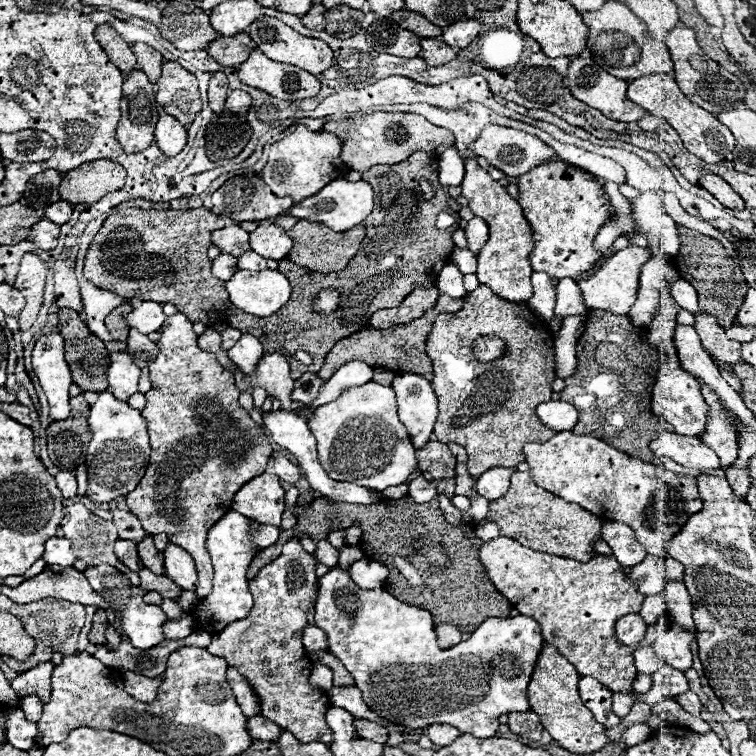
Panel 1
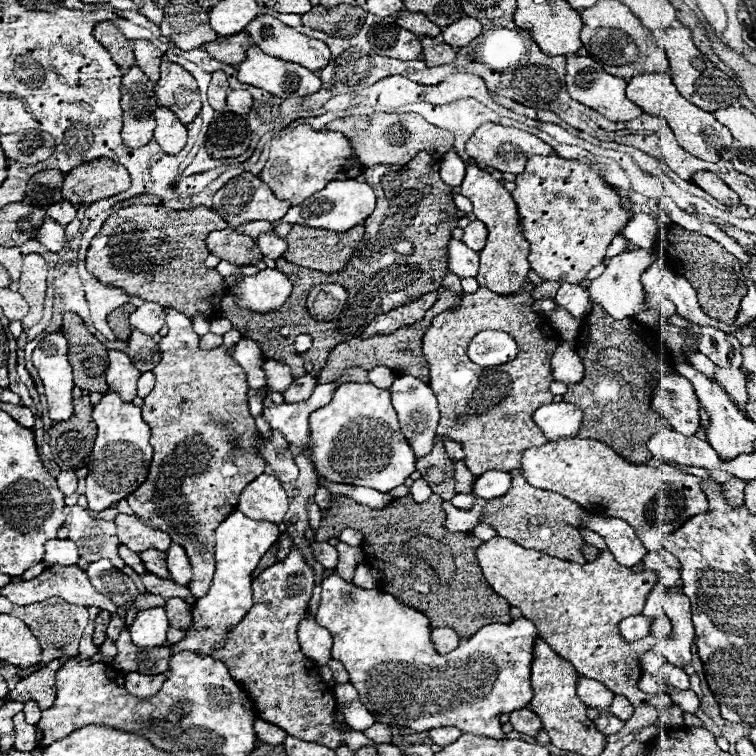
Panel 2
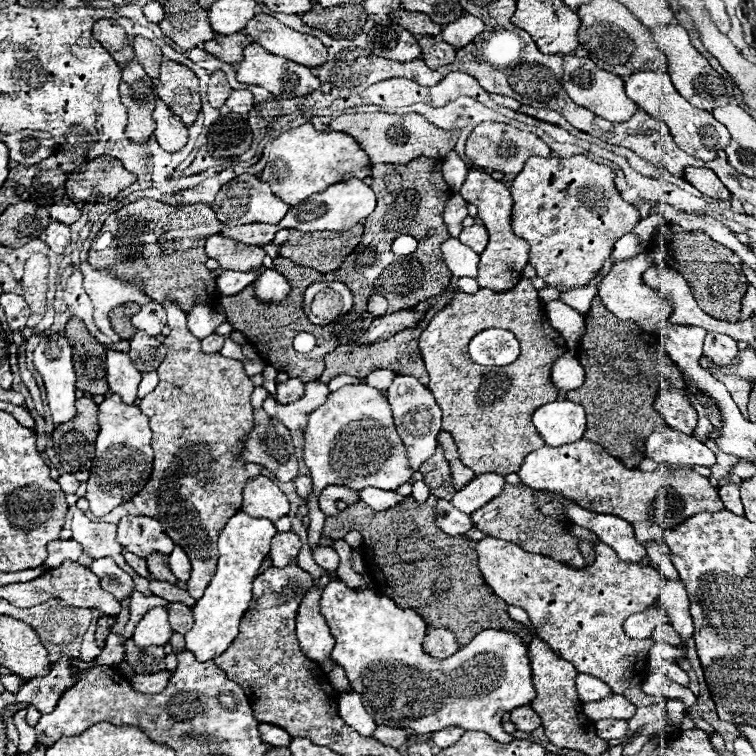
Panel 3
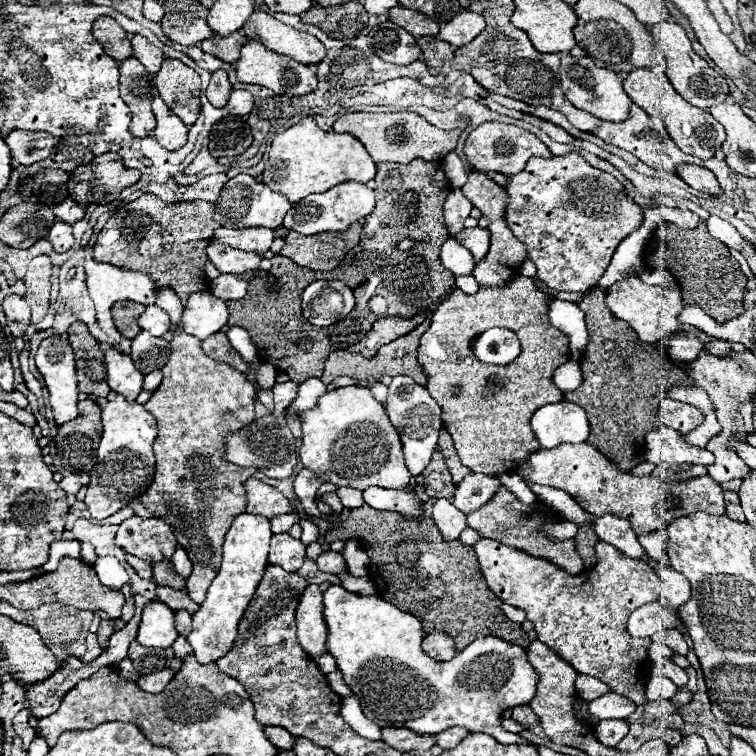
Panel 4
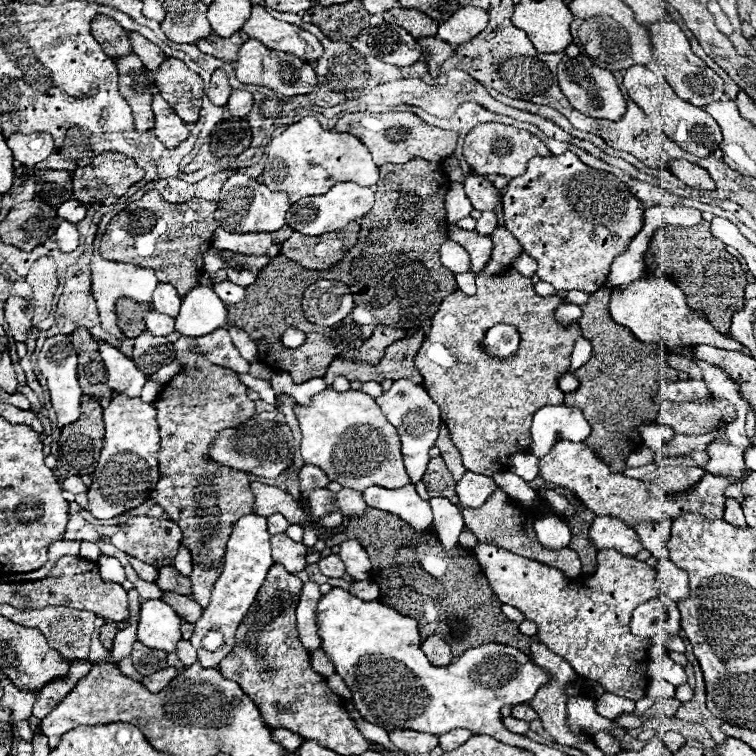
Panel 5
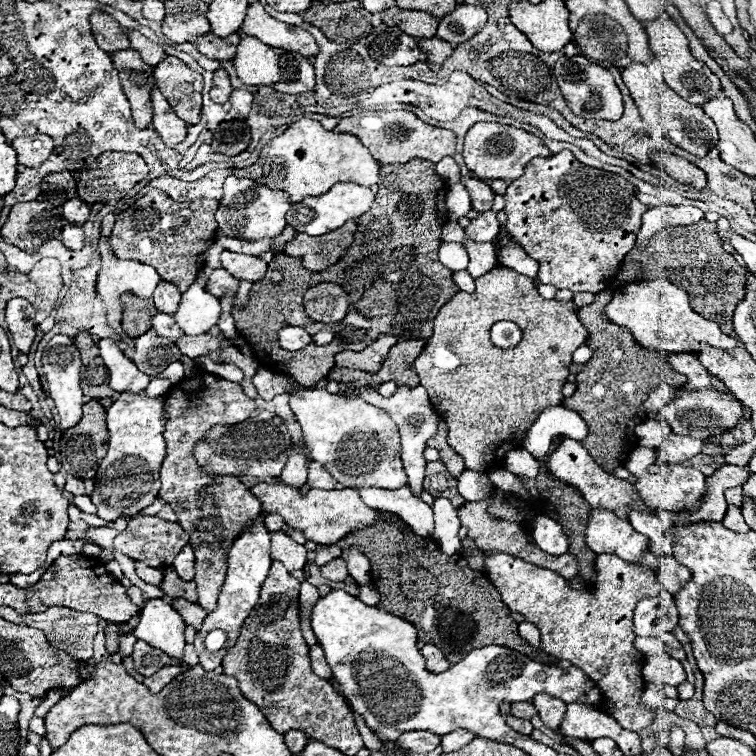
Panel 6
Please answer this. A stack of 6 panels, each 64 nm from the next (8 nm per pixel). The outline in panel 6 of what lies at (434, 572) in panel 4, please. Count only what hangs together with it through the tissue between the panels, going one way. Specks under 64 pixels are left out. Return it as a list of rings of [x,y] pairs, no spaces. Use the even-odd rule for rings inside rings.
[[[402,520],[394,524],[376,522],[372,528],[348,534],[336,546],[358,548],[370,560],[372,584],[380,594],[378,608],[414,624],[418,642],[438,644],[450,664],[456,664],[470,650],[488,644],[508,646],[538,662],[548,660],[546,652],[532,648],[518,636],[518,622],[508,616],[506,604],[484,572],[472,570],[462,554],[442,554],[432,538],[416,536]]]

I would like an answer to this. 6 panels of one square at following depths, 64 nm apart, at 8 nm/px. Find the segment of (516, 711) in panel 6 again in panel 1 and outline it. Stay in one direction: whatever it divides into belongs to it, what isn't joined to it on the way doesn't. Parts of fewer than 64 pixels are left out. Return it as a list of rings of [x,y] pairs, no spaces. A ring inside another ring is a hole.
[[[512,712],[508,714],[508,726],[510,732],[526,738],[526,740],[534,740],[538,742],[542,736],[542,724],[540,718],[534,712]]]

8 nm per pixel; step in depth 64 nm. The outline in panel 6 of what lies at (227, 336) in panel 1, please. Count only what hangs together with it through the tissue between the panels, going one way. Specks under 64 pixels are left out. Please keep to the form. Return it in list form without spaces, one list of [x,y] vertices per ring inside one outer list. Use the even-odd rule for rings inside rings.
[[[160,280],[152,298],[154,298],[154,304],[160,312],[174,314],[178,308],[178,302],[180,302],[180,290],[176,288],[176,284],[172,284],[168,280]],[[200,370],[192,378],[176,384],[168,392],[168,422],[164,430],[166,438],[166,458],[160,468],[160,498],[168,500],[174,508],[180,526],[190,534],[190,546],[196,554],[196,576],[194,582],[198,586],[198,604],[212,612],[216,608],[216,596],[220,594],[220,584],[224,584],[224,574],[228,572],[228,550],[232,542],[250,526],[250,522],[258,520],[262,510],[256,496],[240,484],[234,476],[206,476],[200,472],[192,448],[196,440],[200,440],[206,430],[216,424],[238,424],[250,418],[256,410],[256,402],[248,398],[240,384],[222,380],[216,374],[208,374]]]

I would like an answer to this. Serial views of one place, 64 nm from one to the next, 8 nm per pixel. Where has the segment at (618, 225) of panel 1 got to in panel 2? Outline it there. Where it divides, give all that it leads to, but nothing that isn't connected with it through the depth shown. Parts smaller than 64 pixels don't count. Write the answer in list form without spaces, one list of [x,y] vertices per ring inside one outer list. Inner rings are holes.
[[[622,198],[622,204],[628,206],[634,212],[634,218],[628,222],[628,226],[622,230],[622,236],[626,236],[634,246],[638,248],[652,248],[654,236],[658,232],[656,212],[654,214],[642,214],[636,204]]]

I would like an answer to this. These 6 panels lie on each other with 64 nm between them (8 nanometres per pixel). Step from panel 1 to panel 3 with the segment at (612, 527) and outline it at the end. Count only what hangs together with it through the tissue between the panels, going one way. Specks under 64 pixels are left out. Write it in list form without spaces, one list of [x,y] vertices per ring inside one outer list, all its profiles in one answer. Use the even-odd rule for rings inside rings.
[[[564,498],[564,506],[566,506],[566,512],[568,512],[572,524],[580,524],[580,526],[592,530],[598,536],[598,540],[608,544],[610,548],[614,548],[614,552],[622,560],[640,562],[644,558],[644,546],[636,540],[634,530],[626,520],[616,518],[616,516],[592,514],[590,510],[580,508],[578,504],[574,504],[568,498]]]

